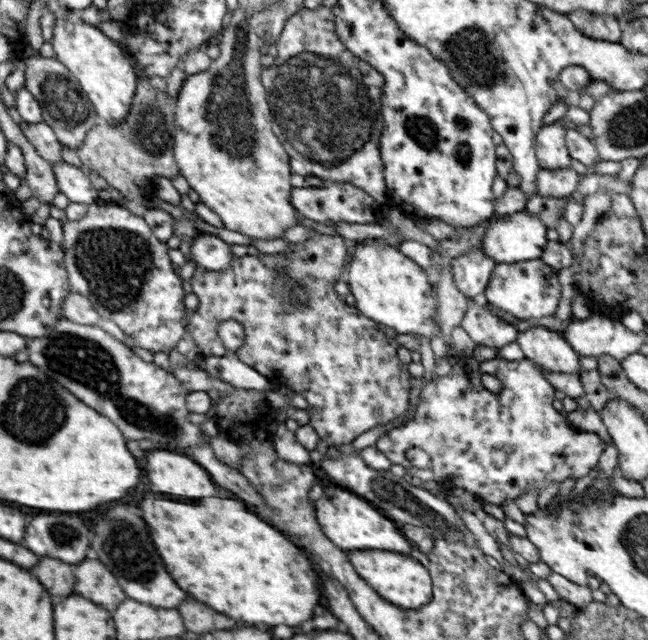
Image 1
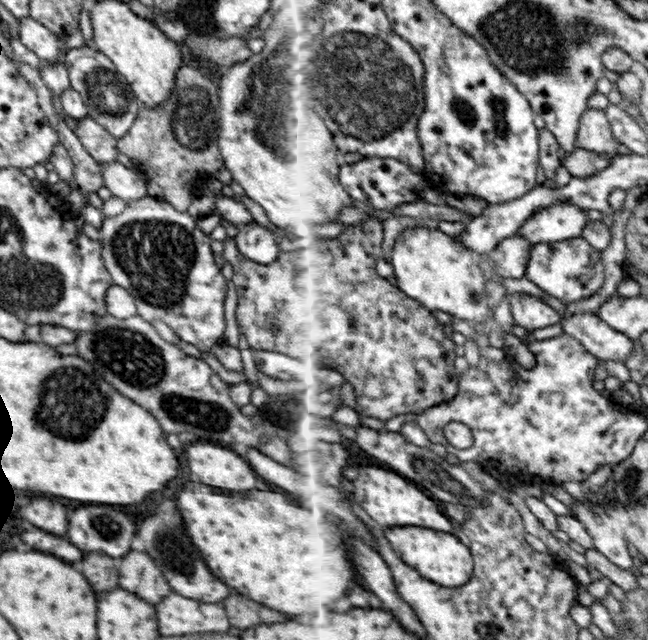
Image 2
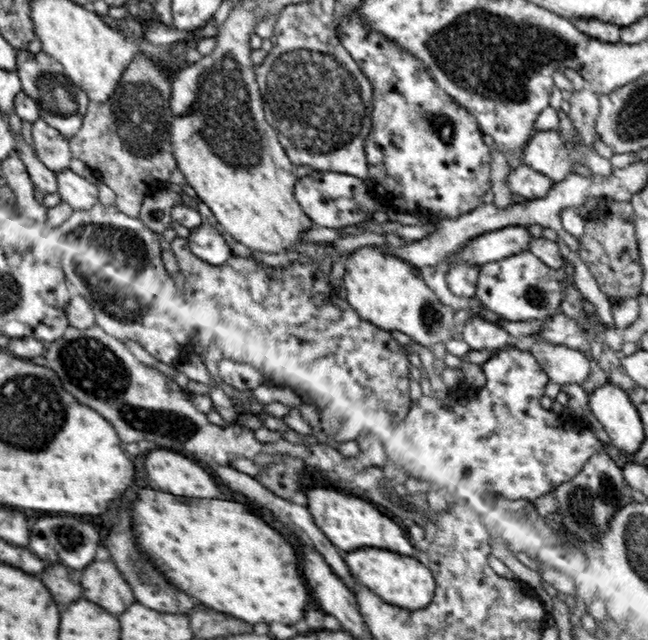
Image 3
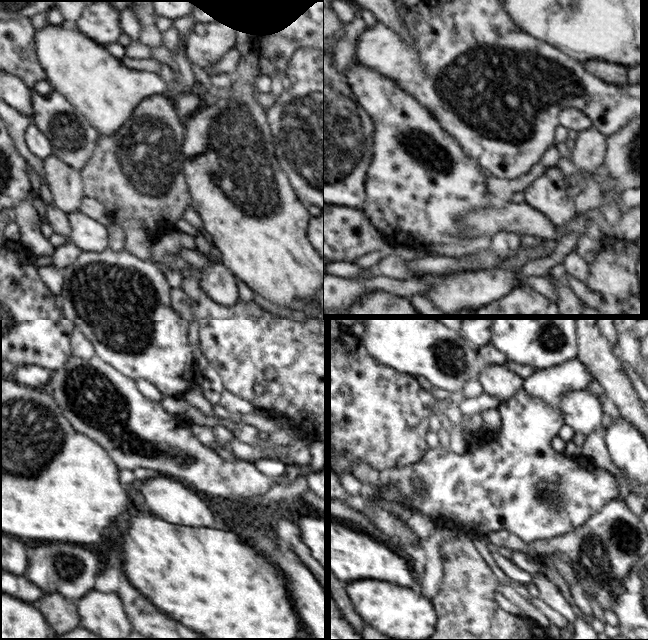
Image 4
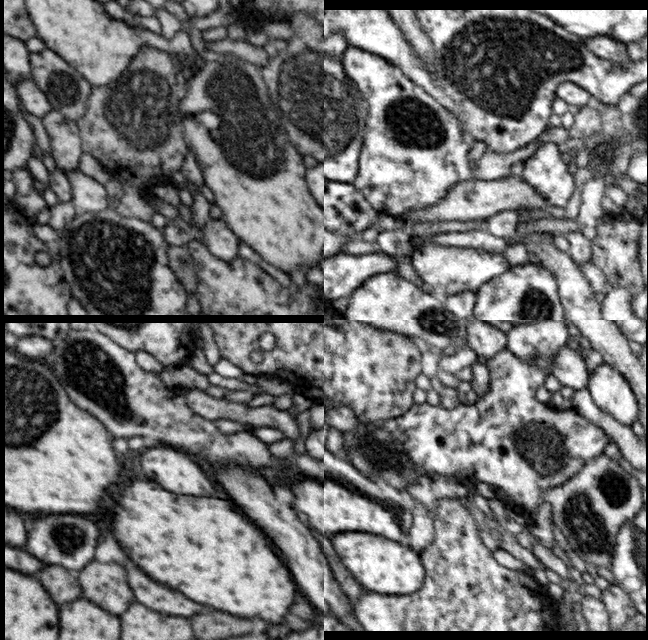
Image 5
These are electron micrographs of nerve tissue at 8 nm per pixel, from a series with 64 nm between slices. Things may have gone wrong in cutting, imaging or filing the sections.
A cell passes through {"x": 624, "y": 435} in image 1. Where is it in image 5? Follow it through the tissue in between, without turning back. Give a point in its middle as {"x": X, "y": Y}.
{"x": 609, "y": 391}

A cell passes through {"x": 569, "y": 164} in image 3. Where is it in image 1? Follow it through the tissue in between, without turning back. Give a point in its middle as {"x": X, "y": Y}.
{"x": 552, "y": 152}

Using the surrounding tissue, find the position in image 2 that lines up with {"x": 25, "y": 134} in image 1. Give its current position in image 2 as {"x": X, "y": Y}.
{"x": 69, "y": 127}

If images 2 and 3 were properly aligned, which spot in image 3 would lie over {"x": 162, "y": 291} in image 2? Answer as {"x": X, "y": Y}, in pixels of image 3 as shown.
{"x": 126, "y": 299}

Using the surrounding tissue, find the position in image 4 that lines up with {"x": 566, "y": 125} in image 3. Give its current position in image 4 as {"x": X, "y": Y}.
{"x": 570, "y": 163}

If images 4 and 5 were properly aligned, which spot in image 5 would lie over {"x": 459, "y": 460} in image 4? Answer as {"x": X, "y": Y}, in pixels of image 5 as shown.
{"x": 446, "y": 413}

